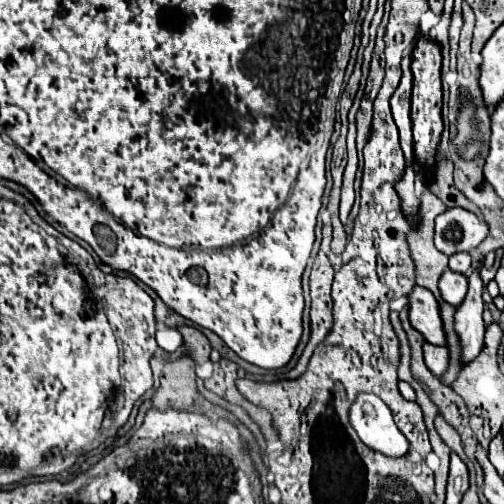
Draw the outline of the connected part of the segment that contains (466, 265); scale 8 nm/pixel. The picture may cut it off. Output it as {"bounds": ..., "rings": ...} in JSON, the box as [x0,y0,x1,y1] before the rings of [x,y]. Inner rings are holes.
{"bounds":[449,252,473,274],"rings":[[[455,252],[453,256],[449,256],[449,268],[455,272],[467,274],[471,268],[471,262],[473,262],[473,258],[469,256],[469,252]]]}

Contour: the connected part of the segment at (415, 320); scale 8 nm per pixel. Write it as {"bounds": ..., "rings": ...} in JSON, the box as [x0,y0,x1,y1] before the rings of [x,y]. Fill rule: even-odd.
{"bounds":[409,286,447,344],"rings":[[[415,286],[413,292],[409,294],[409,320],[415,330],[419,330],[427,342],[431,344],[447,344],[445,330],[443,330],[443,320],[441,320],[441,310],[437,298],[421,286]]]}

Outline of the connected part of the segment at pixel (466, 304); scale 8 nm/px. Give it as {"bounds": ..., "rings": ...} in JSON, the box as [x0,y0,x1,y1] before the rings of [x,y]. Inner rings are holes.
{"bounds":[455,268,485,362],"rings":[[[473,268],[469,274],[469,292],[455,312],[455,330],[463,344],[463,362],[471,362],[483,348],[485,336],[483,322],[485,302],[481,298],[483,290],[485,286],[481,280],[481,268]]]}

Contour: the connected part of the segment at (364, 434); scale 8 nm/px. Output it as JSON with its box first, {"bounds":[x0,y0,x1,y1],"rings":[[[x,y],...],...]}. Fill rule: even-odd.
{"bounds":[349,394,409,458],"rings":[[[359,394],[351,406],[349,420],[359,438],[373,450],[389,456],[403,458],[409,452],[409,442],[393,422],[391,410],[375,394]]]}

